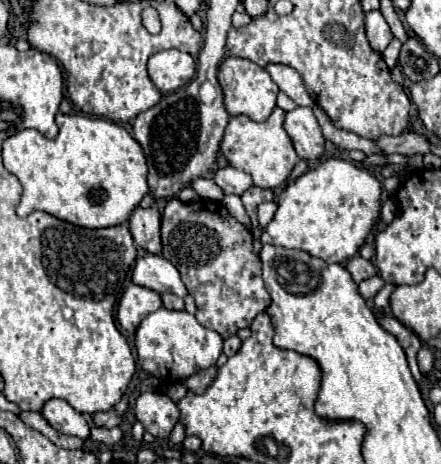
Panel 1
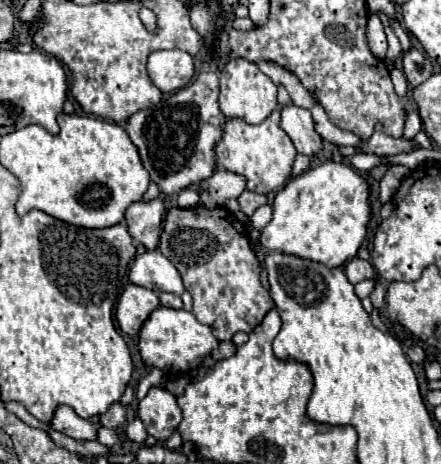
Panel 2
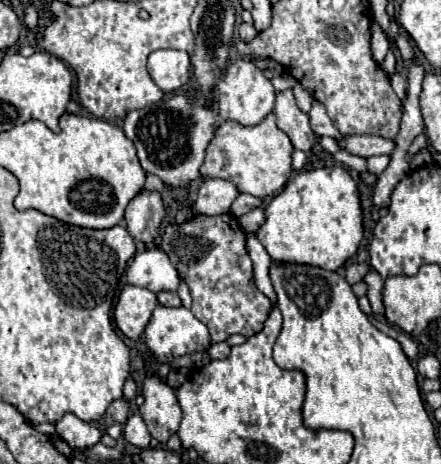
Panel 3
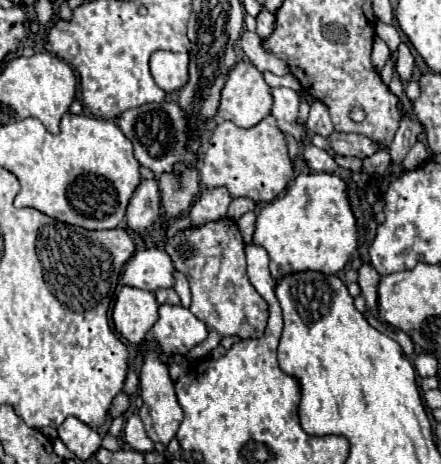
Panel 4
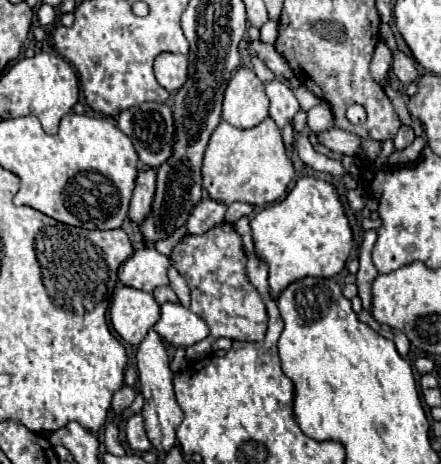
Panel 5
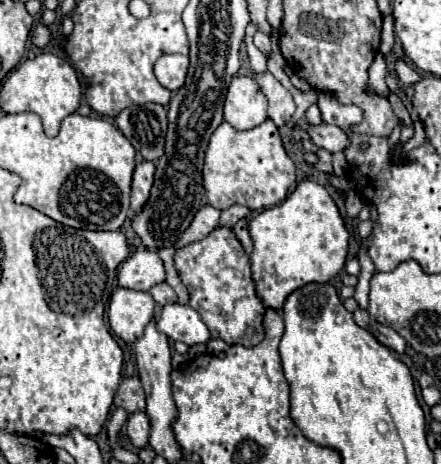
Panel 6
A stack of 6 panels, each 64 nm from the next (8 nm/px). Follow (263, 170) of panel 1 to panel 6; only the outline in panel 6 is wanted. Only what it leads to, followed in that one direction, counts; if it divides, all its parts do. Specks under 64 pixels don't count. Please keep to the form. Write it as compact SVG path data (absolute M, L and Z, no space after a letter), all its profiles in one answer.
M272 120L244 132L222 122L210 138L202 172L208 204L218 210L230 208L232 204L248 206L254 212L276 206L286 200L290 186L296 182L296 166L286 154L280 132Z

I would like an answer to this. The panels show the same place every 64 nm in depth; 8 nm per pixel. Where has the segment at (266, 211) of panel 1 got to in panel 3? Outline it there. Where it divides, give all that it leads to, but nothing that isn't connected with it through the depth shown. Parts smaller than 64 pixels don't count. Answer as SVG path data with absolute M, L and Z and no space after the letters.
M254 208L252 212L240 216L240 226L246 234L254 234L260 224L264 224L264 208Z

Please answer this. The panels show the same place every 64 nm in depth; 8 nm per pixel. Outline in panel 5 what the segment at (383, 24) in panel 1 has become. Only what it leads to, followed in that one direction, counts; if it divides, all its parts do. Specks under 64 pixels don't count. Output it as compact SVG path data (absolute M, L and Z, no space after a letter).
M380 40L380 42L376 44L374 54L372 54L370 74L372 74L372 78L374 78L378 84L382 84L382 86L384 86L384 76L386 76L388 70L390 70L390 64L392 64L392 52L390 52L390 48Z

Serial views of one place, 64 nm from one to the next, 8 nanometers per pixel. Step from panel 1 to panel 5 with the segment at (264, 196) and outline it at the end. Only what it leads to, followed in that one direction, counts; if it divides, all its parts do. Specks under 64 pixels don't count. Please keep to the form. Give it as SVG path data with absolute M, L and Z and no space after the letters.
M232 202L230 206L228 206L228 210L226 210L226 222L228 224L234 224L234 222L238 222L238 218L242 218L242 216L250 216L254 212L254 206L252 204L244 204L244 202Z

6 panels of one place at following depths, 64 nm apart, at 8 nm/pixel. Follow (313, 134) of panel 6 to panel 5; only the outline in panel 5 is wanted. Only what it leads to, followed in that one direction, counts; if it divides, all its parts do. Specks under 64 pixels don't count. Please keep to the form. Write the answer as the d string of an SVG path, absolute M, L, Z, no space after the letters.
M332 128L328 132L322 132L322 134L318 134L318 138L326 148L330 148L332 152L338 152L338 154L356 156L362 150L362 138L356 134L344 132L340 128Z

